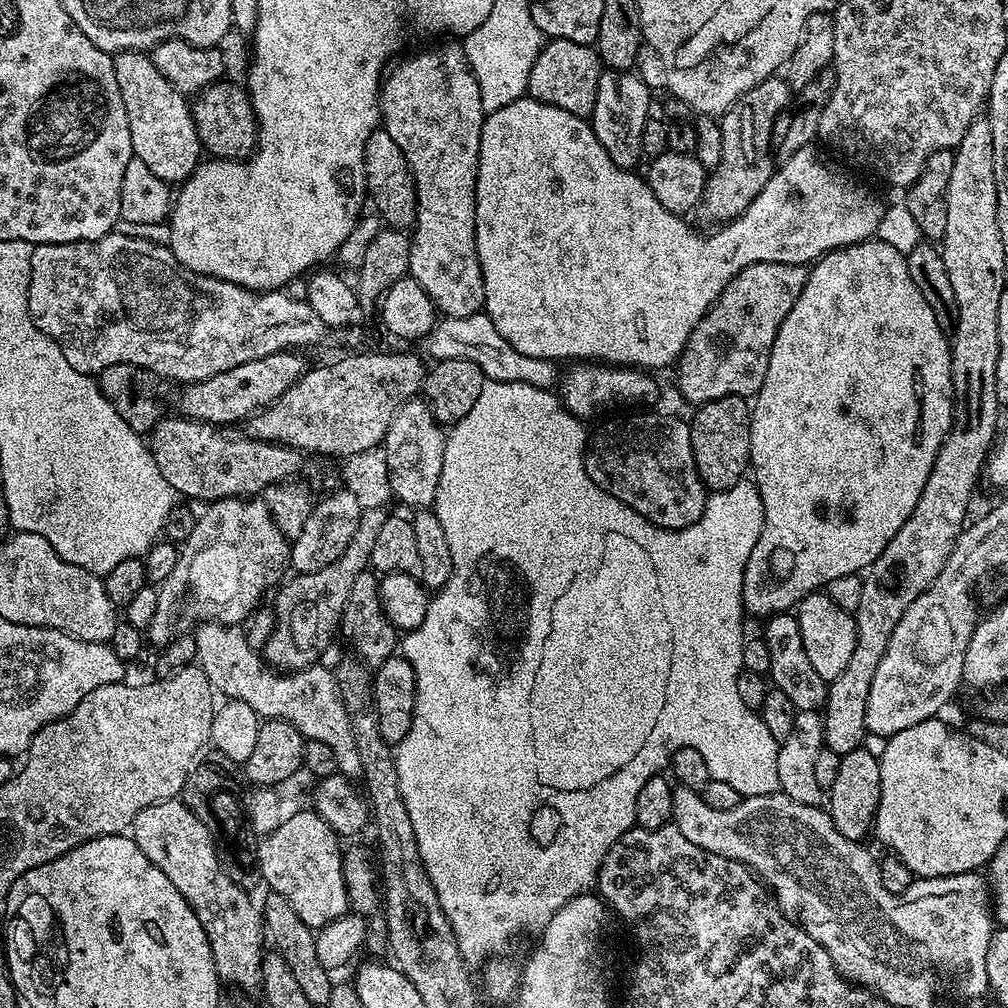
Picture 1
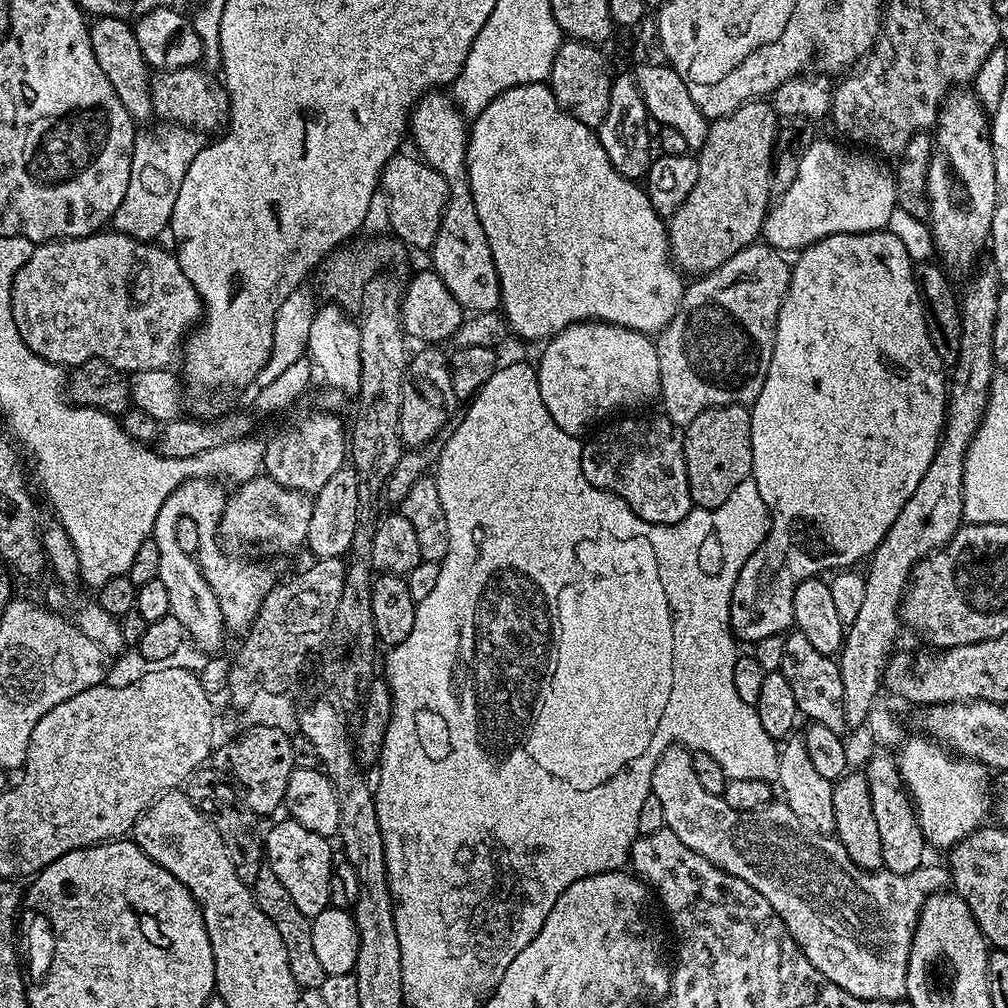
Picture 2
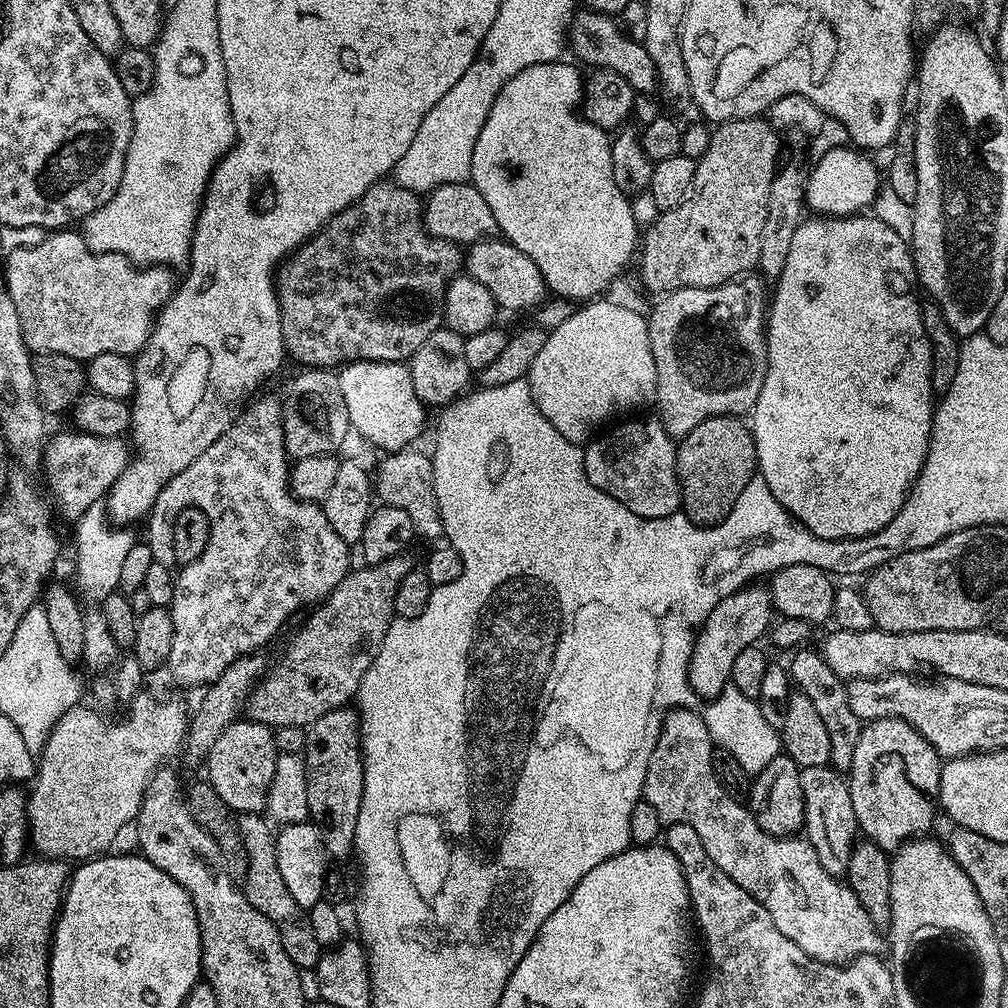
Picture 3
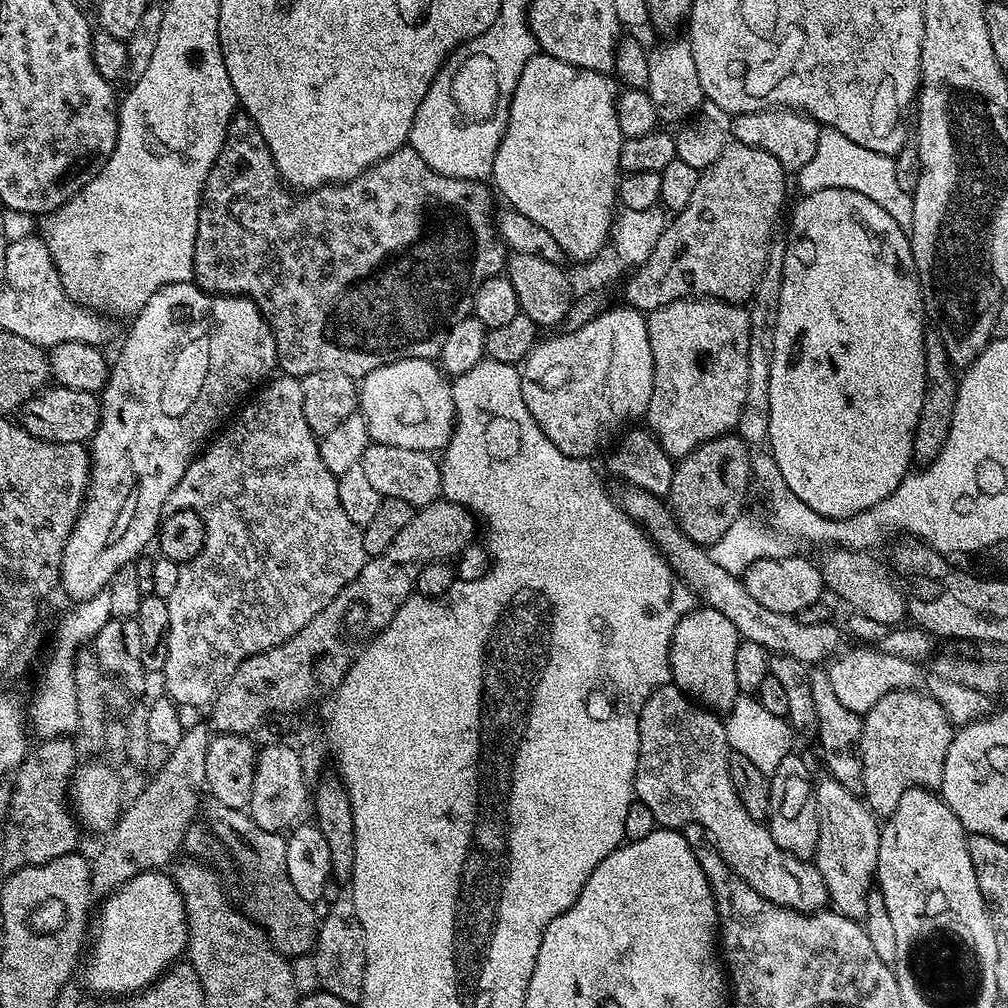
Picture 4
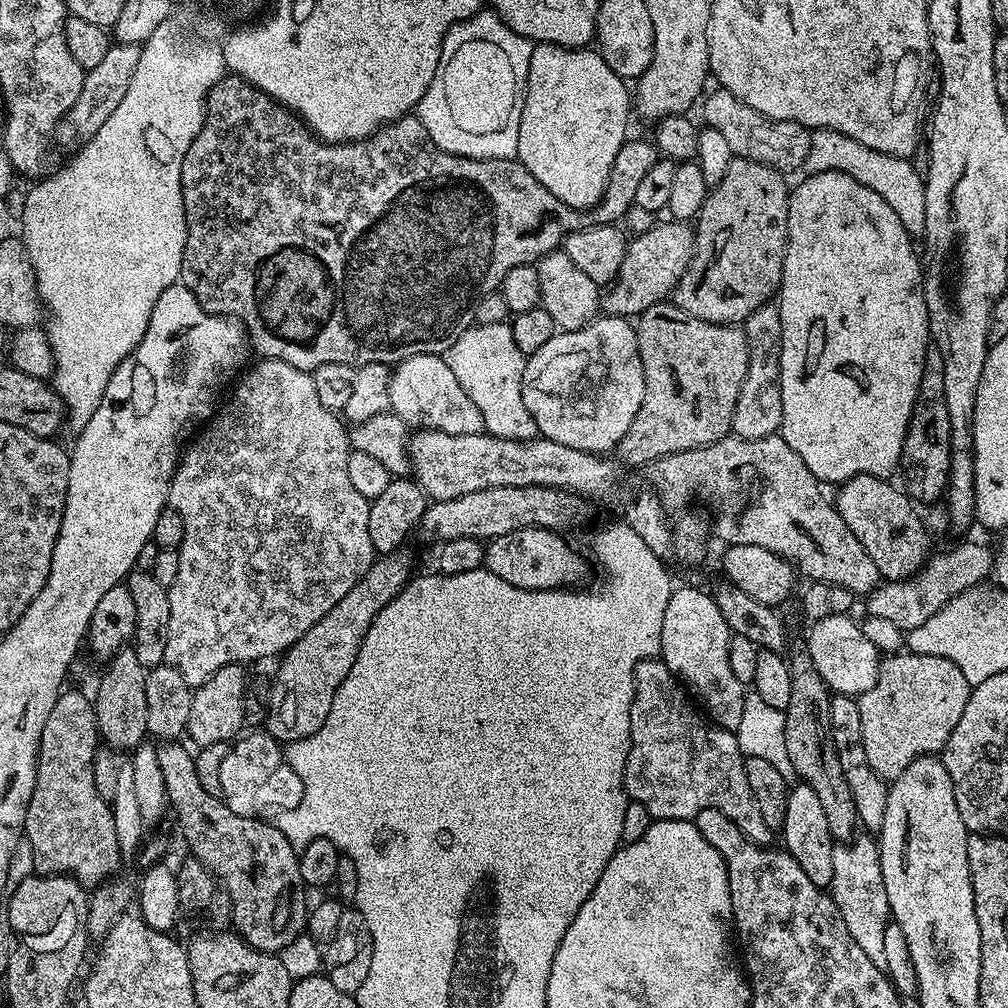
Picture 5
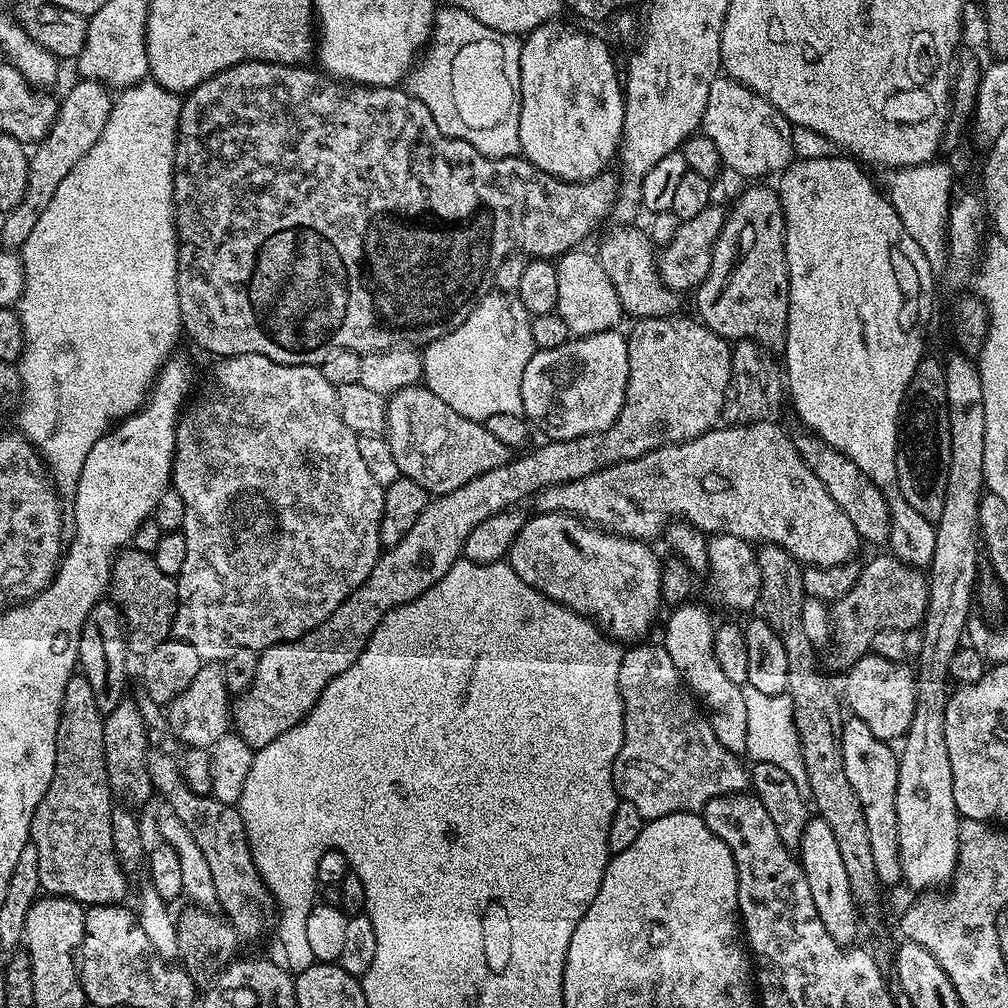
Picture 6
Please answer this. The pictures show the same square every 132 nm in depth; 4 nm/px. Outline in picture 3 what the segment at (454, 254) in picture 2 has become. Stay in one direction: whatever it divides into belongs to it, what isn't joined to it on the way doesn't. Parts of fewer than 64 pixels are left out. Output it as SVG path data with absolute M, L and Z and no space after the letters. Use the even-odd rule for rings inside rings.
M503 238L475 241L466 252L466 272L496 299L501 309L509 308L512 312L520 312L523 308L535 310L549 295L548 283L542 278L542 270L538 270L538 266L534 266L534 262L526 258L522 250Z

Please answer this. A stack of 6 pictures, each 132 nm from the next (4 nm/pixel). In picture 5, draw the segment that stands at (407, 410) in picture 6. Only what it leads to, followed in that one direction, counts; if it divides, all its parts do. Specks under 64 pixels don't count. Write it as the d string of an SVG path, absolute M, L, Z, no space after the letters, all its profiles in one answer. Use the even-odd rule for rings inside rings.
M433 428L409 435L408 463L411 475L432 502L462 498L462 494L474 494L474 490L490 490L494 486L566 488L585 498L608 500L620 484L622 471L621 465L607 455L574 450L562 446L562 442L543 438L507 440L484 432L446 434Z

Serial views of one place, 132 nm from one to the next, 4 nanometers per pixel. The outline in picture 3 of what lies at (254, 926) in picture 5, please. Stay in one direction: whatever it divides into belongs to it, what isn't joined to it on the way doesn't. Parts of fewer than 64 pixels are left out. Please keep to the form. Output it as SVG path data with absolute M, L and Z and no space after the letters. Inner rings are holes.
M255 812L243 813L238 823L240 837L248 855L248 873L242 885L244 897L248 899L250 906L254 906L254 910L270 918L272 925L279 930L282 946L286 954L290 954L297 968L315 969L322 955L322 941L315 936L309 913L302 906L298 906L298 902L294 902L290 890L286 890L286 882L282 882L282 873L278 870L278 850L273 825L263 815Z

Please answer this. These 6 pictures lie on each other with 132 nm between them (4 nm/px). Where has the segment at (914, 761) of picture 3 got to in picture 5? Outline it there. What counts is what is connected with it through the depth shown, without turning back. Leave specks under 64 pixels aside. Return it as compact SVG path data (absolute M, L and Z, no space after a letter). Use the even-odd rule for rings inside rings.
M901 650L881 659L874 686L858 697L862 714L862 746L866 746L866 758L870 758L874 772L891 782L900 777L910 762L943 753L950 734L954 734L954 726L958 726L958 718L962 718L962 710L966 710L972 690L973 685L968 683L966 675L949 658Z

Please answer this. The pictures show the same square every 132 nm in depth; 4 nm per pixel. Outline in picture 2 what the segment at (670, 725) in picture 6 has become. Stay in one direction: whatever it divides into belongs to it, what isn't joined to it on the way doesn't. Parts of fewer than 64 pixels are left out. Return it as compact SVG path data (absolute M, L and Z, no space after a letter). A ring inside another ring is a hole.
M684 746L665 748L663 754L656 757L651 795L656 796L662 806L665 828L678 834L690 850L698 850L698 854L714 862L714 866L734 874L734 878L742 878L742 882L750 882L750 886L770 902L778 918L782 918L802 954L806 954L806 958L810 958L813 966L822 970L834 986L842 986L842 990L854 994L854 998L905 999L906 966L916 923L928 898L949 883L947 867L940 865L939 868L928 862L905 876L885 870L862 870L850 862L850 854L842 850L835 835L815 832L798 818L798 814L794 814L794 810L790 810L788 804L773 802L754 812L726 806L723 796L708 793L698 782L692 752Z

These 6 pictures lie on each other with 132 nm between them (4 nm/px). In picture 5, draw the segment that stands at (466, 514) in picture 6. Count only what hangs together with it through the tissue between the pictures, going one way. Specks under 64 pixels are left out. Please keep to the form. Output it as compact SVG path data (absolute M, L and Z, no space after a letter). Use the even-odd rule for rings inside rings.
M671 302L650 306L638 316L634 324L638 354L644 375L642 406L630 422L630 430L616 443L614 456L621 465L648 464L670 454L710 446L732 431L734 406L738 402L738 390L748 369L748 347L743 327L731 324L715 324L686 314L686 310ZM397 550L373 559L370 570L366 570L366 574L352 587L350 594L346 594L346 598L342 598L342 602L335 604L325 616L318 618L318 622L314 622L314 626L306 630L306 634L302 634L302 638L298 638L298 642L290 645L287 652L279 657L280 665L277 666L276 677L272 680L272 693L269 691L266 696L266 730L276 740L301 740L322 730L322 722L326 722L326 714L330 714L330 706L334 706L334 694L338 694L338 686L346 682L346 674L350 674L374 618L403 588L409 587L408 575L412 572L412 560L406 553L407 551Z

